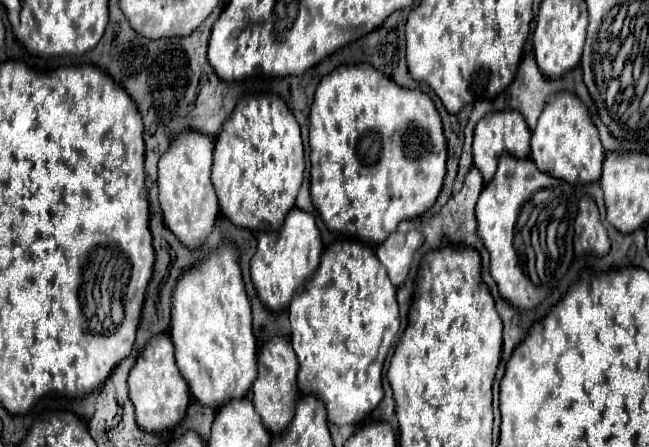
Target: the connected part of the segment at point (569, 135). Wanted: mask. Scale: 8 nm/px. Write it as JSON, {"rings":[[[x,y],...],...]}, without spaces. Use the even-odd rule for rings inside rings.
{"rings":[[[559,91],[543,107],[537,127],[531,133],[531,159],[539,171],[555,175],[567,183],[591,183],[601,177],[605,151],[599,141],[599,131],[591,121],[587,107],[573,93]]]}

